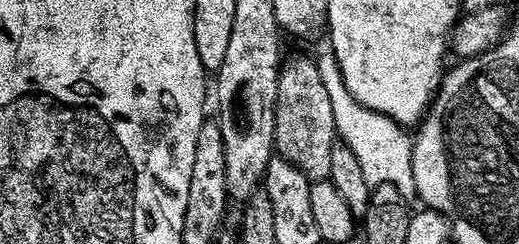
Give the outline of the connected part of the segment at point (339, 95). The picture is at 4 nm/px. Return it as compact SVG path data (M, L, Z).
M321 44L320 54L315 54L314 60L318 73L322 77L322 84L330 95L330 104L333 107L334 123L339 140L348 145L356 153L358 167L365 169L364 175L369 186L393 185L405 199L411 198L416 192L414 171L412 167L412 142L403 128L397 125L391 117L384 113L375 113L365 105L360 105L346 91L346 83L342 79L342 71L338 67L336 57L332 54L332 46Z

